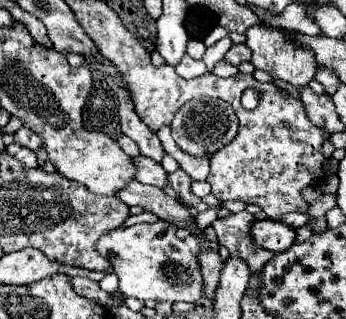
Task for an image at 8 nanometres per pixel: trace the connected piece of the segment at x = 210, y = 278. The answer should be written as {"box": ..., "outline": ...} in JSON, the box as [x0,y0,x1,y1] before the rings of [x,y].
{"box":[199,252,223,300],"outline":[[[203,252],[199,256],[199,262],[201,262],[203,280],[205,280],[205,294],[213,300],[213,292],[215,292],[215,286],[219,284],[219,272],[223,268],[223,260],[219,258],[217,252]]]}

